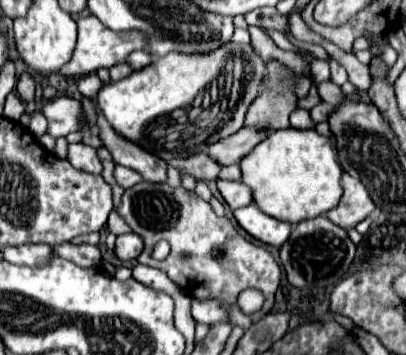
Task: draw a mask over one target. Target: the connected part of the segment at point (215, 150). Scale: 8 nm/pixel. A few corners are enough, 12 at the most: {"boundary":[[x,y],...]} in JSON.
{"boundary":[[243,126],[209,146],[221,166],[239,164],[267,132]]}

